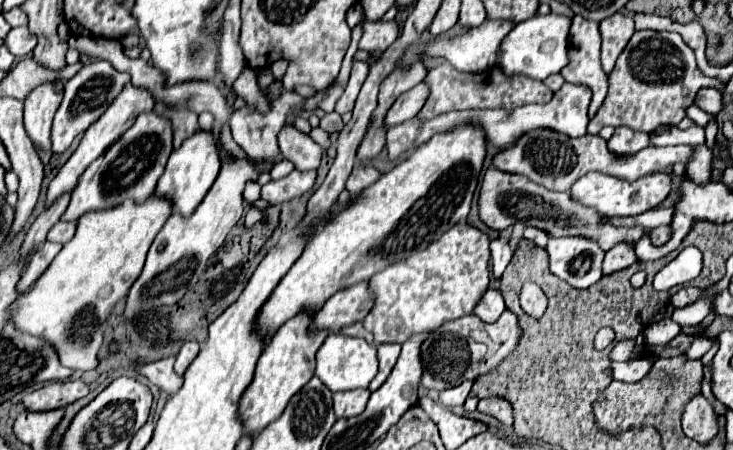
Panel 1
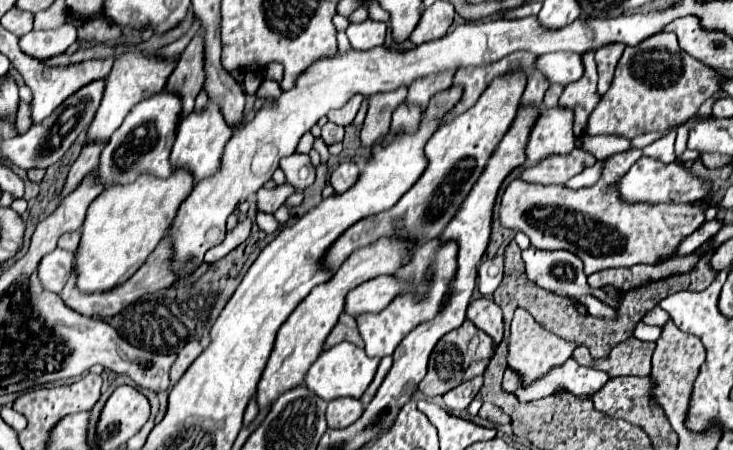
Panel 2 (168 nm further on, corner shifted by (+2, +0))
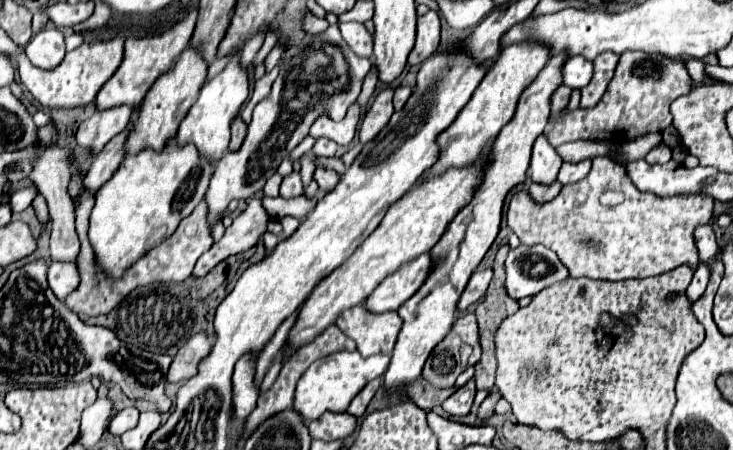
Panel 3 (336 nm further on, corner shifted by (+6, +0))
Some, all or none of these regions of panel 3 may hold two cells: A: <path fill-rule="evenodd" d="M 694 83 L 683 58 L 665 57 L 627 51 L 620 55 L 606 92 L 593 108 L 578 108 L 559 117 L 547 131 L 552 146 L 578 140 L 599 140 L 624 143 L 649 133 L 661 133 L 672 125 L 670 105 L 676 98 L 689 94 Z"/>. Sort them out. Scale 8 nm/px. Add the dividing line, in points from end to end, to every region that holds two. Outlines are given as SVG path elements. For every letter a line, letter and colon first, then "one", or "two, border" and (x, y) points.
A: one

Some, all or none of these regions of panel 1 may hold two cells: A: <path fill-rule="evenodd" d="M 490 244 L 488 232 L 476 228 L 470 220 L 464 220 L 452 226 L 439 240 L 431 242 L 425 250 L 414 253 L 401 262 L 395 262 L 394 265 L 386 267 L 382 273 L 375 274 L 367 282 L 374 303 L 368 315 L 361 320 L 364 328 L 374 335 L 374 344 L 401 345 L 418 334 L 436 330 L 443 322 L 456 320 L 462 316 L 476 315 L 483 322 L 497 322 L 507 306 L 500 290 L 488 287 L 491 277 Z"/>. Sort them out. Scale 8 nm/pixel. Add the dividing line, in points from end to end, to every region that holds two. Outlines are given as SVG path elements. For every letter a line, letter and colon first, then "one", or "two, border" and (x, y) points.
A: two, border (488, 287), (474, 309), (474, 314)

